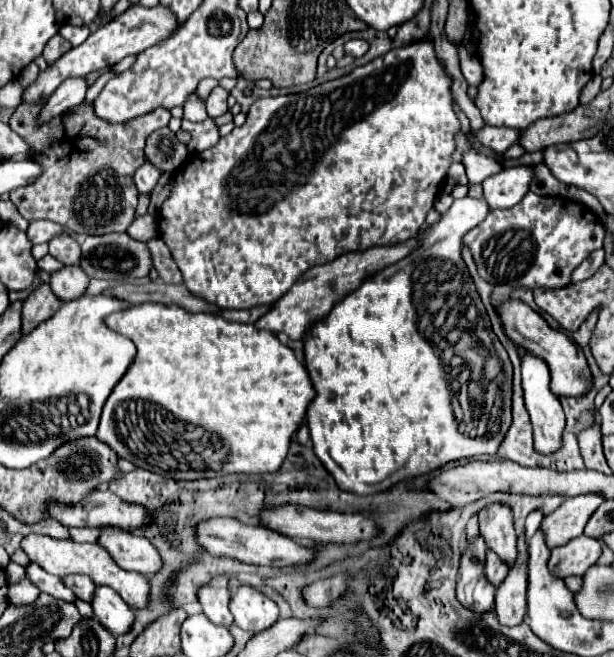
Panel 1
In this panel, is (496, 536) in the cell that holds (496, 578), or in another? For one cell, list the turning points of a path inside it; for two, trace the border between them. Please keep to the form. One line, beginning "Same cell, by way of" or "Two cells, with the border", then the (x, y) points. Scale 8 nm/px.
Two cells, with the border (488, 549), (494, 550), (503, 560), (505, 560), (505, 562), (507, 562), (509, 568)

